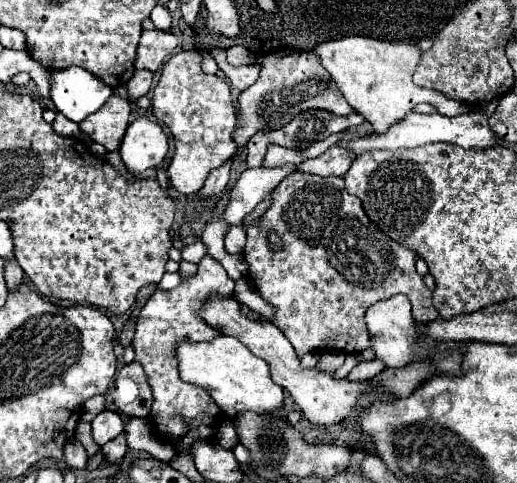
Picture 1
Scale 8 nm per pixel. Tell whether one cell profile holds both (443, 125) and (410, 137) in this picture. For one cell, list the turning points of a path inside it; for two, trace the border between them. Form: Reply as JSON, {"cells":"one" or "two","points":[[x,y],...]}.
{"cells":"one","points":[[426,132]]}

